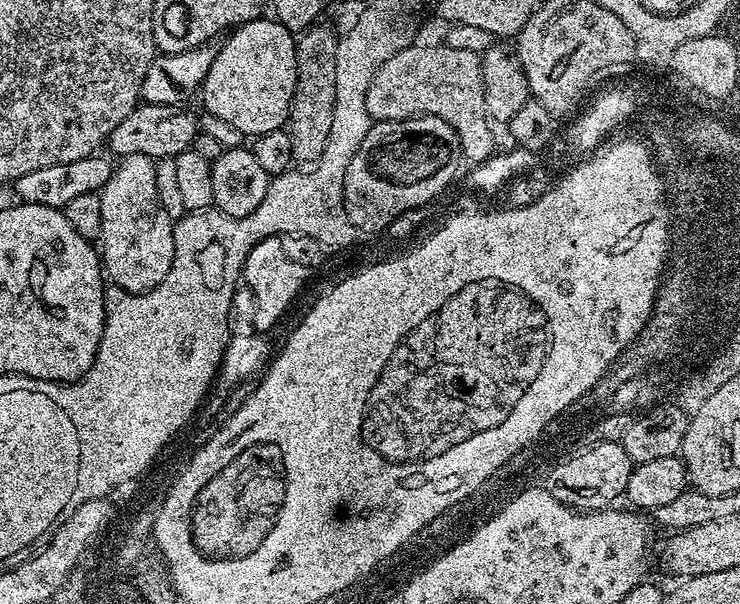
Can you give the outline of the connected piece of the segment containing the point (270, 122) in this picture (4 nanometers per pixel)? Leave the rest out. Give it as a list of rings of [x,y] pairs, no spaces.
[[[257,18],[231,29],[229,36],[232,37],[213,55],[212,65],[202,85],[203,111],[229,123],[248,138],[272,132],[283,125],[292,89],[292,61],[284,44],[293,43],[293,33],[275,19],[264,19]]]

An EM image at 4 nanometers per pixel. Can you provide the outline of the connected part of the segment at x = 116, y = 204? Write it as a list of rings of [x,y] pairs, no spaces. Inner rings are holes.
[[[135,152],[123,157],[113,167],[110,178],[98,193],[98,255],[102,261],[102,272],[115,287],[124,292],[151,290],[166,276],[173,258],[172,224],[168,215],[160,209],[155,175],[152,157]]]

